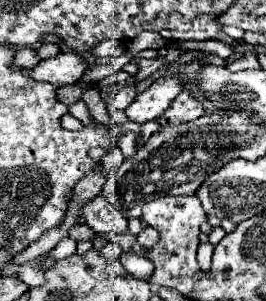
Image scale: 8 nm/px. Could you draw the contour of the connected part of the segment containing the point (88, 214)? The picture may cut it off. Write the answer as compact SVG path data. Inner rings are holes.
M103 195L93 197L89 203L81 207L81 213L87 221L87 225L95 233L127 233L127 217L121 215L115 207L103 199Z

